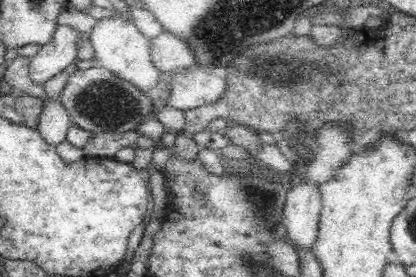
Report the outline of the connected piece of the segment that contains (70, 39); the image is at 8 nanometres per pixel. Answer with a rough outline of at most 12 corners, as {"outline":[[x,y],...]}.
{"outline":[[71,25],[53,39],[32,59],[29,75],[44,85],[78,56],[83,42]]}

